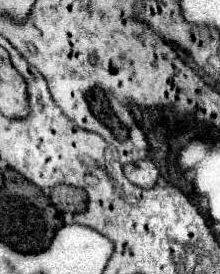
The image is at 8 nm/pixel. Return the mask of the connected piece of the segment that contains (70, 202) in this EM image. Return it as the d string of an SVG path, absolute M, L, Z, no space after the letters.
M57 185L51 191L51 201L61 213L79 213L85 211L87 207L87 193L83 189L67 187L67 185Z

